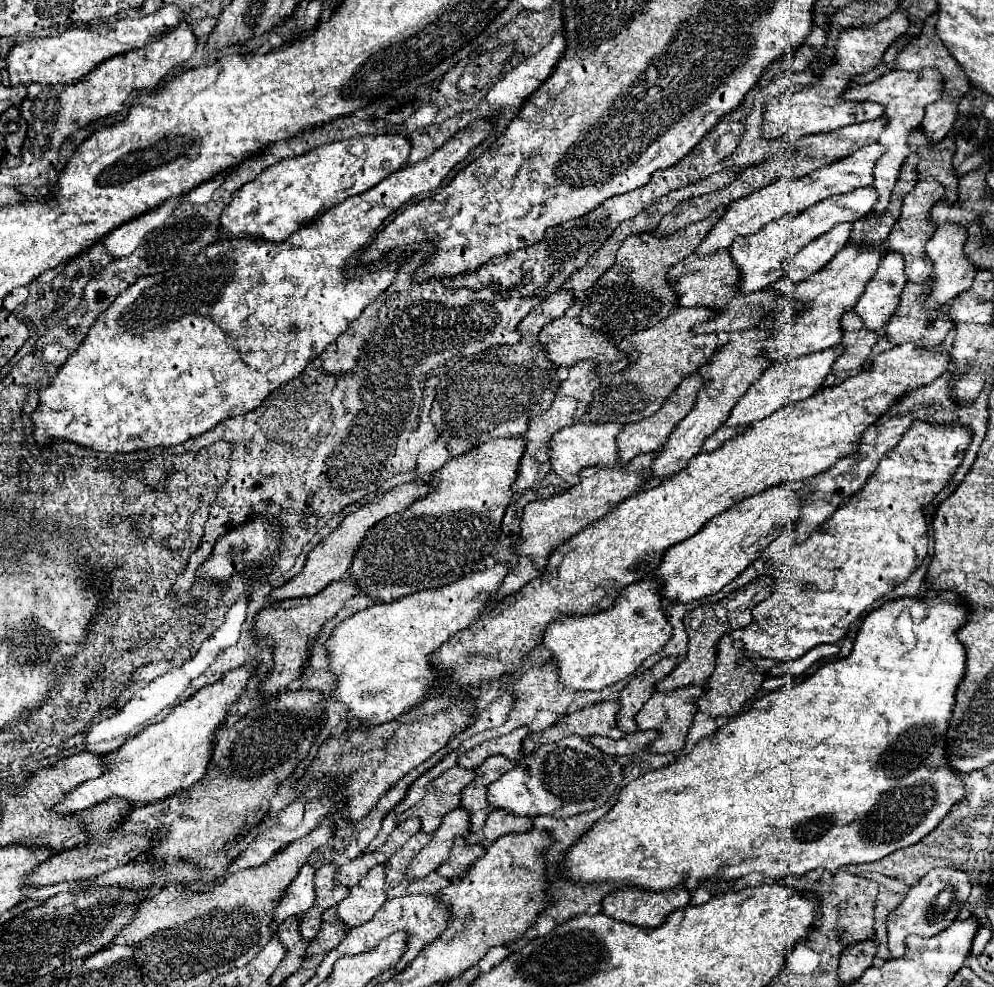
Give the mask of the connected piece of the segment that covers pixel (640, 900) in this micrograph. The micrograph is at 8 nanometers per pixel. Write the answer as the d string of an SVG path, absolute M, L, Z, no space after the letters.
M677 886L669 892L649 892L639 888L619 888L603 898L603 914L631 922L635 926L657 928L665 922L667 914L689 904L691 894Z

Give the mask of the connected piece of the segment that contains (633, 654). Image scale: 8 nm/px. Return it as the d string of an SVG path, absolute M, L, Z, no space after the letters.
M647 578L625 588L609 610L551 622L543 636L543 646L551 652L563 688L603 690L627 678L647 656L659 652L669 634L671 626L663 614L661 584Z

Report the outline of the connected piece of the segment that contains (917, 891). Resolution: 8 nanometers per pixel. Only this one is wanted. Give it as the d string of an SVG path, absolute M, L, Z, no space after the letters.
M935 868L925 874L915 886L909 888L903 902L887 916L887 934L889 934L889 952L891 958L901 958L905 952L905 938L907 936L921 936L929 938L937 932L943 932L947 924L957 918L963 902L971 892L971 882L965 872L955 868Z

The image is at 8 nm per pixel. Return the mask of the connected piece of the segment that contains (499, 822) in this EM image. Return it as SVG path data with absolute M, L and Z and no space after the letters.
M493 810L487 816L483 830L481 832L469 832L465 840L469 840L469 844L489 846L491 842L495 842L497 838L501 838L505 834L523 834L523 832L529 832L531 828L533 828L531 818L513 816L505 810Z

